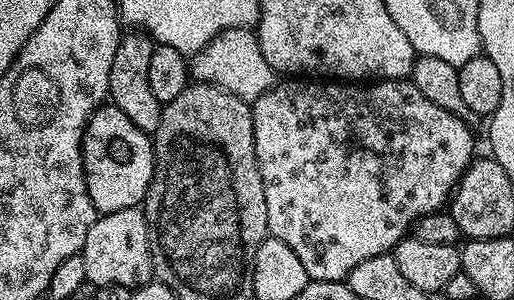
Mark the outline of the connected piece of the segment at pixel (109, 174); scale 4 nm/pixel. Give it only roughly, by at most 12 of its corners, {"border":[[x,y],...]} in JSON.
{"border":[[112,103],[85,124],[81,158],[98,214],[136,209],[153,143]]}

